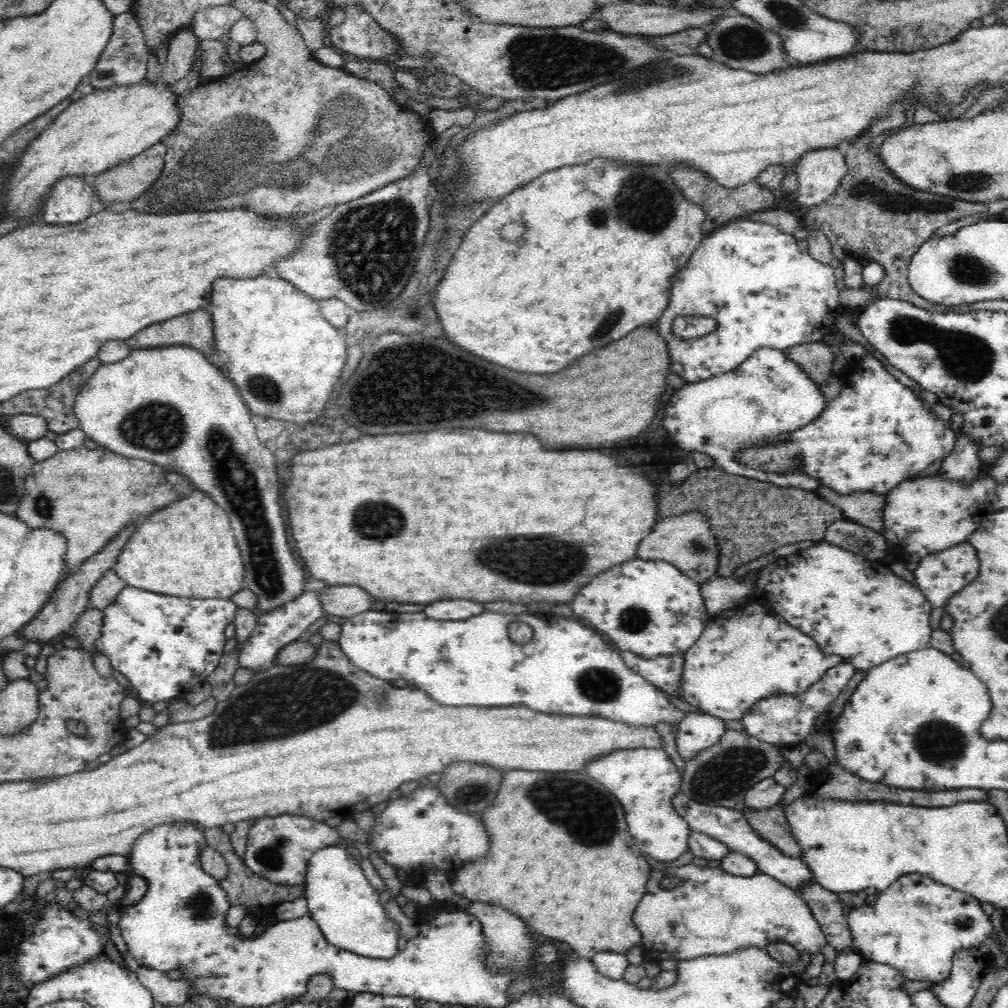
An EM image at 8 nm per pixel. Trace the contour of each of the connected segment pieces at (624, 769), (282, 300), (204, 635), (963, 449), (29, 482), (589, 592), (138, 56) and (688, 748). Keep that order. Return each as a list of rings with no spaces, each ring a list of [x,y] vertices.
[[[642,748],[615,751],[597,760],[588,764],[586,772],[618,798],[638,850],[649,861],[658,862],[672,862],[688,853],[690,825],[677,815],[673,806],[674,796],[681,792],[683,774],[670,756],[663,749]]]
[[[262,275],[244,280],[218,278],[212,288],[210,306],[214,360],[220,370],[226,370],[226,376],[236,385],[251,412],[262,418],[290,420],[297,426],[306,426],[320,418],[348,354],[346,338],[340,336],[340,332],[320,314],[318,302],[282,278]]]
[[[126,586],[116,600],[102,610],[102,634],[96,640],[94,650],[105,654],[111,660],[114,670],[126,676],[129,685],[136,688],[141,702],[153,704],[183,698],[216,670],[220,658],[224,656],[227,640],[224,630],[228,624],[234,623],[236,610],[236,603],[231,598],[182,598]]]
[[[963,432],[957,434],[954,450],[941,462],[938,476],[970,484],[983,472],[985,465],[978,457],[981,444]]]
[[[84,445],[74,450],[59,450],[54,456],[34,464],[27,475],[25,493],[15,516],[29,527],[60,532],[67,539],[64,568],[73,572],[116,539],[124,526],[140,522],[145,519],[142,516],[149,517],[185,496],[174,493],[166,479],[167,470],[141,458],[114,454],[102,445],[92,450]]]
[[[629,559],[605,570],[584,586],[572,601],[576,619],[618,646],[619,651],[632,652],[640,658],[674,656],[685,652],[696,644],[712,617],[704,604],[700,583],[684,575],[676,565],[652,559]]]
[[[133,13],[115,15],[112,36],[103,48],[98,63],[92,69],[90,84],[97,90],[140,84],[146,76],[146,63],[149,56],[151,55],[147,49],[142,29]]]
[[[687,713],[679,722],[676,744],[680,757],[692,760],[698,751],[715,746],[726,732],[724,719],[706,713]]]

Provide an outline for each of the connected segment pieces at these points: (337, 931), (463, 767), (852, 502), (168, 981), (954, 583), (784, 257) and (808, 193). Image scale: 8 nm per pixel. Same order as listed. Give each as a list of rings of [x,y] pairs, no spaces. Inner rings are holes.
[[[342,842],[317,850],[310,857],[304,896],[309,915],[332,946],[371,958],[392,958],[398,954],[400,927],[384,913],[380,892],[370,885],[360,863],[342,848]]]
[[[453,762],[437,786],[456,811],[482,812],[496,798],[502,774],[504,770],[476,762]]]
[[[828,487],[816,491],[822,498],[842,509],[845,520],[861,523],[876,533],[884,533],[884,504],[886,496],[876,492],[854,492],[840,495]]]
[[[139,965],[135,973],[138,981],[151,992],[153,1000],[158,1001],[163,1007],[180,1006],[190,1000],[188,998],[188,990],[190,990],[188,979],[173,980],[166,975],[166,971],[145,965]]]
[[[962,543],[949,549],[923,556],[913,572],[916,584],[933,607],[943,608],[954,594],[958,594],[968,583],[972,584],[979,574],[979,558],[975,548]]]
[[[734,219],[703,239],[687,266],[674,276],[669,304],[653,326],[666,341],[672,372],[688,383],[705,381],[736,370],[759,348],[782,351],[800,344],[822,341],[826,335],[836,332],[839,316],[847,313],[840,304],[841,291],[836,280],[832,266],[816,261],[809,251],[802,252],[794,235],[783,233],[768,223]],[[710,316],[717,323],[714,332],[692,340],[675,338],[673,325],[676,318]]]
[[[843,147],[808,150],[798,162],[797,201],[805,209],[826,202],[838,190],[840,182],[847,173]]]

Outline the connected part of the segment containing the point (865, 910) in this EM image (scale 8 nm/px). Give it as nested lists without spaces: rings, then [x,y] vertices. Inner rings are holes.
[[[928,875],[900,876],[888,889],[878,894],[875,904],[847,908],[846,915],[852,946],[864,959],[893,966],[906,980],[940,982],[951,976],[955,950],[979,947],[986,937],[993,935],[993,924],[984,913],[981,902],[971,894],[936,883]]]

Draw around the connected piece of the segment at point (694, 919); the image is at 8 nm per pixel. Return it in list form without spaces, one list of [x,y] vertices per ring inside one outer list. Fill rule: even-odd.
[[[692,863],[684,864],[684,866],[672,866],[672,868],[666,868],[664,871],[652,871],[646,894],[642,897],[642,902],[636,907],[633,921],[636,923],[636,928],[641,934],[641,946],[644,946],[644,954],[656,962],[668,959],[676,961],[692,960],[699,956],[730,954],[730,952],[736,952],[736,950],[744,950],[744,948],[748,948],[748,946],[757,946],[758,948],[766,949],[768,944],[778,942],[778,940],[780,942],[791,944],[800,954],[802,954],[802,952],[807,952],[813,957],[816,956],[816,954],[818,954],[818,952],[820,952],[820,950],[822,950],[827,944],[827,938],[825,937],[819,922],[814,918],[812,909],[795,890],[790,889],[790,887],[785,886],[782,882],[763,873],[758,873],[752,877],[735,876],[722,871],[720,866],[716,868],[698,867]],[[673,877],[674,879],[677,877],[680,879],[680,884],[678,884],[678,886],[668,889],[661,886],[661,883],[665,879],[672,879]]]

